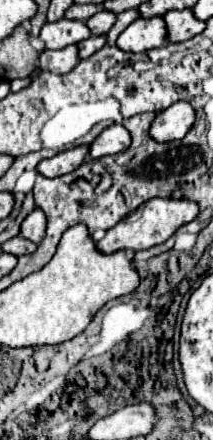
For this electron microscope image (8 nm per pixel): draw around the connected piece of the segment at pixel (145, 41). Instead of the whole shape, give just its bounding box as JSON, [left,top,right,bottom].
[117,17,167,53]

